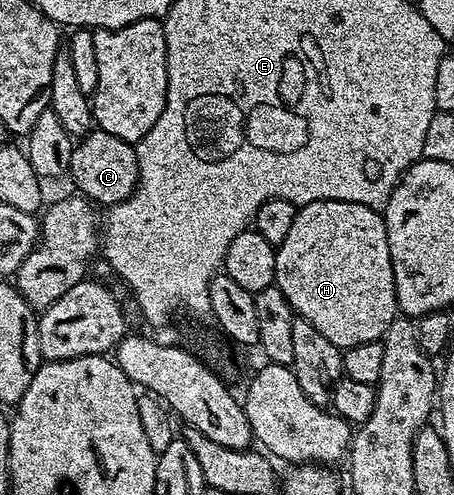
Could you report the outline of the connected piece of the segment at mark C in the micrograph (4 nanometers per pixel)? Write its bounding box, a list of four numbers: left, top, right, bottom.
[68,129,140,209]

